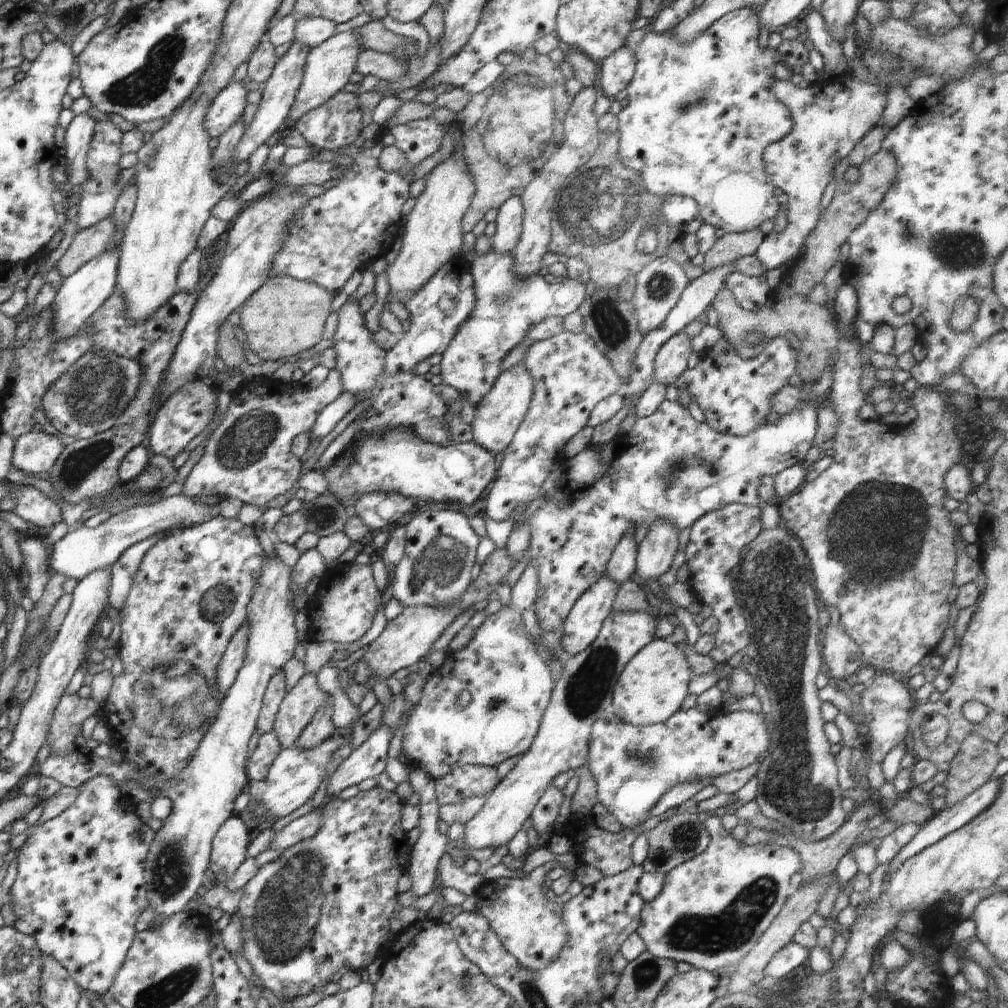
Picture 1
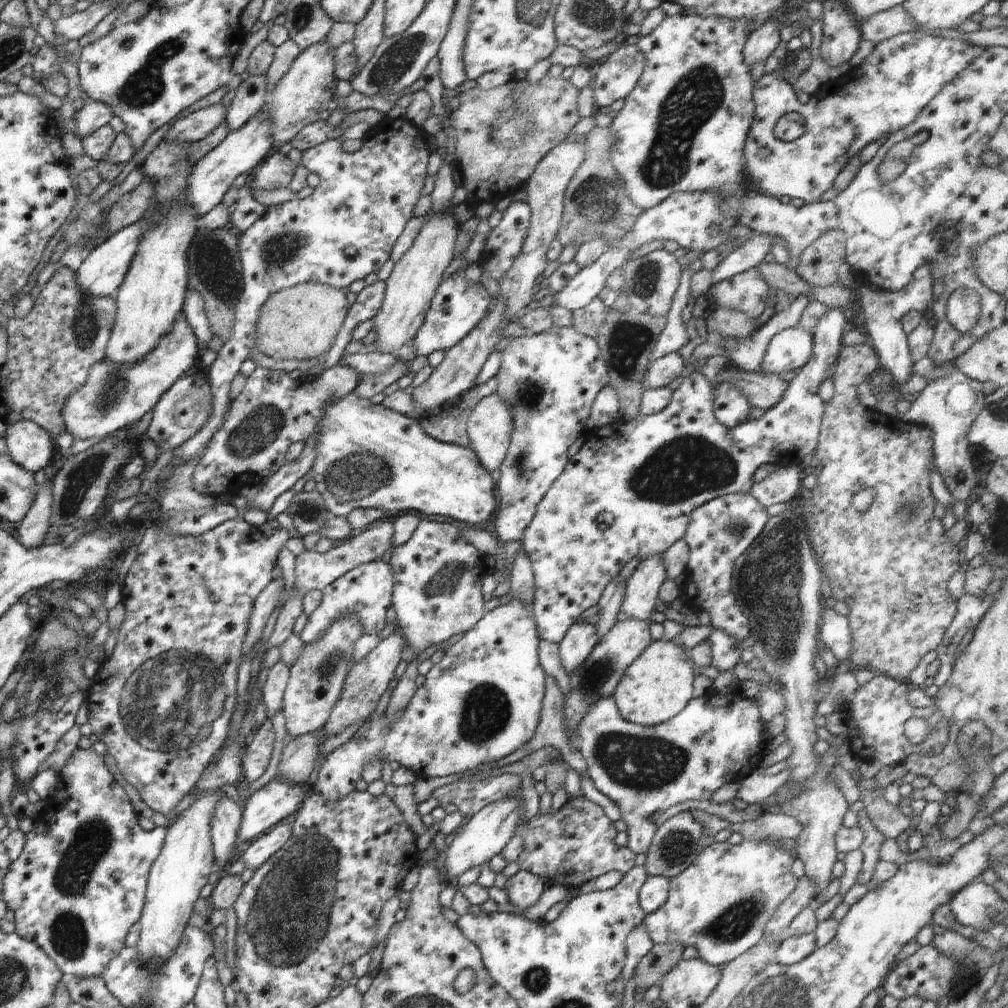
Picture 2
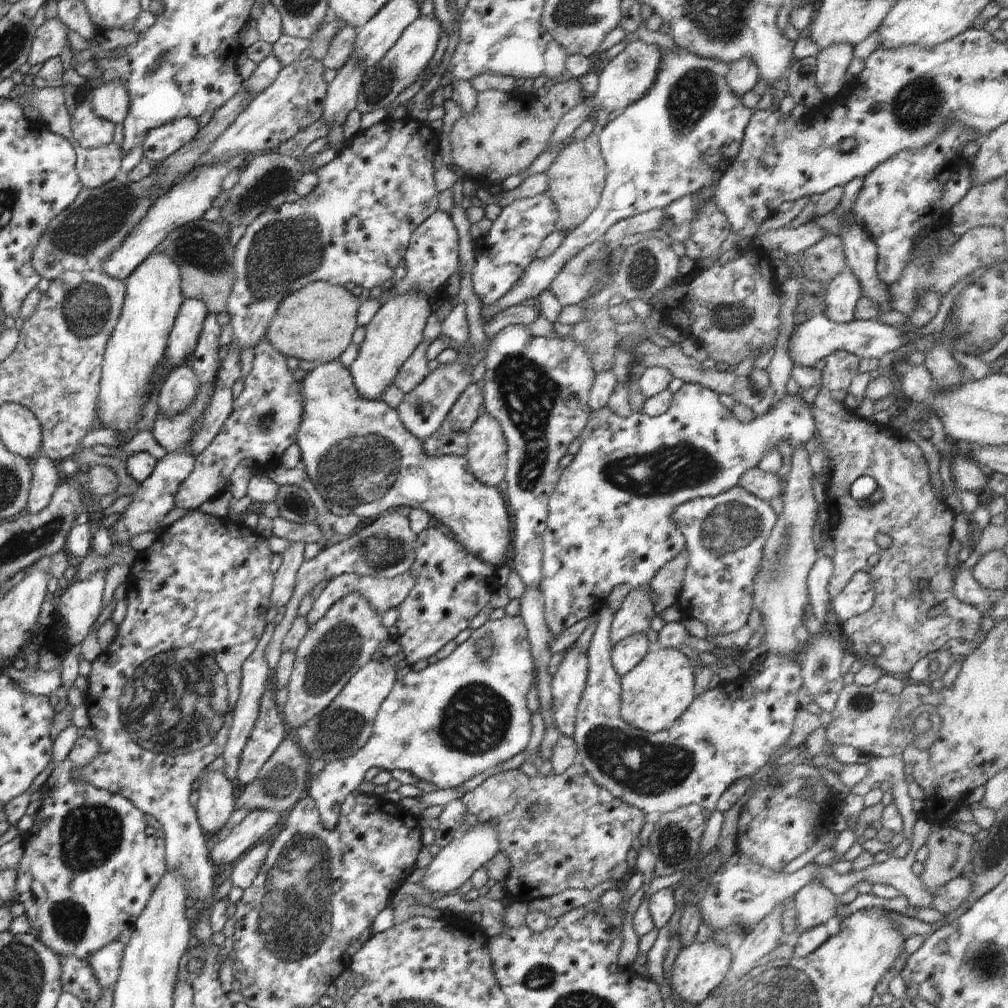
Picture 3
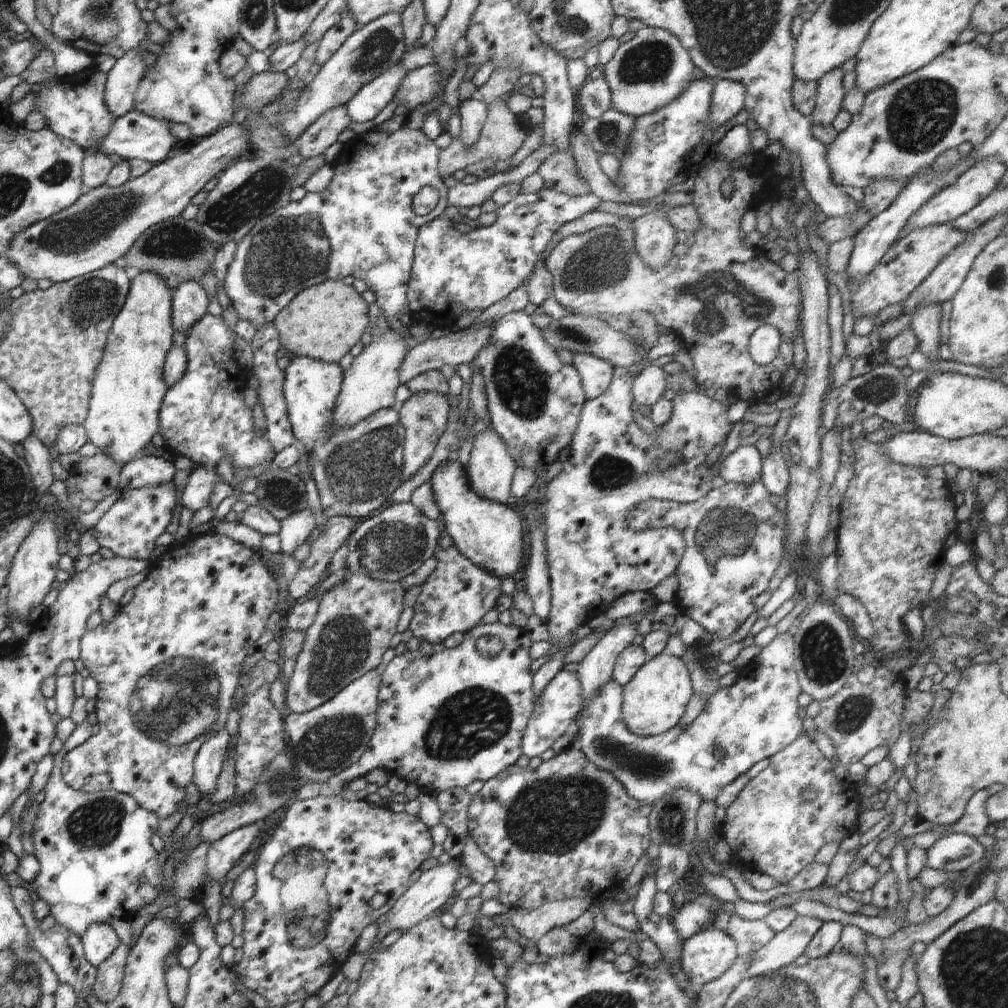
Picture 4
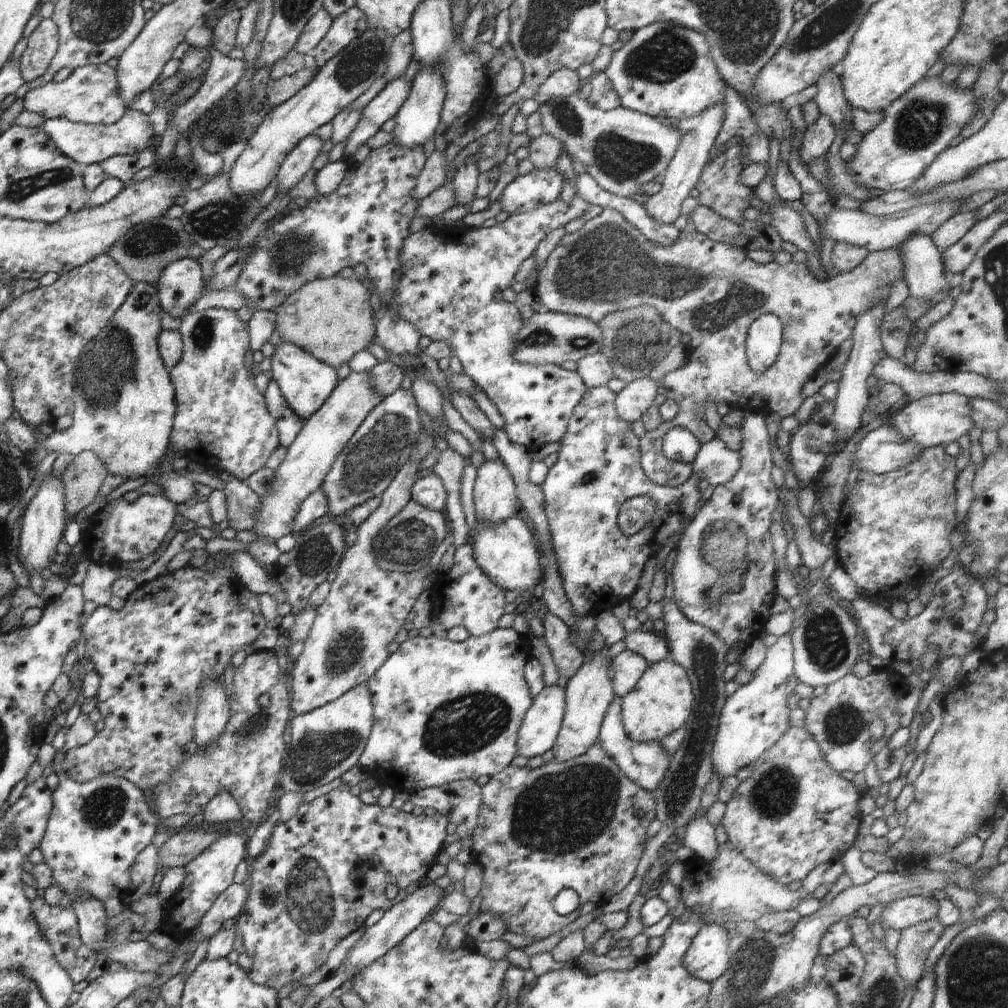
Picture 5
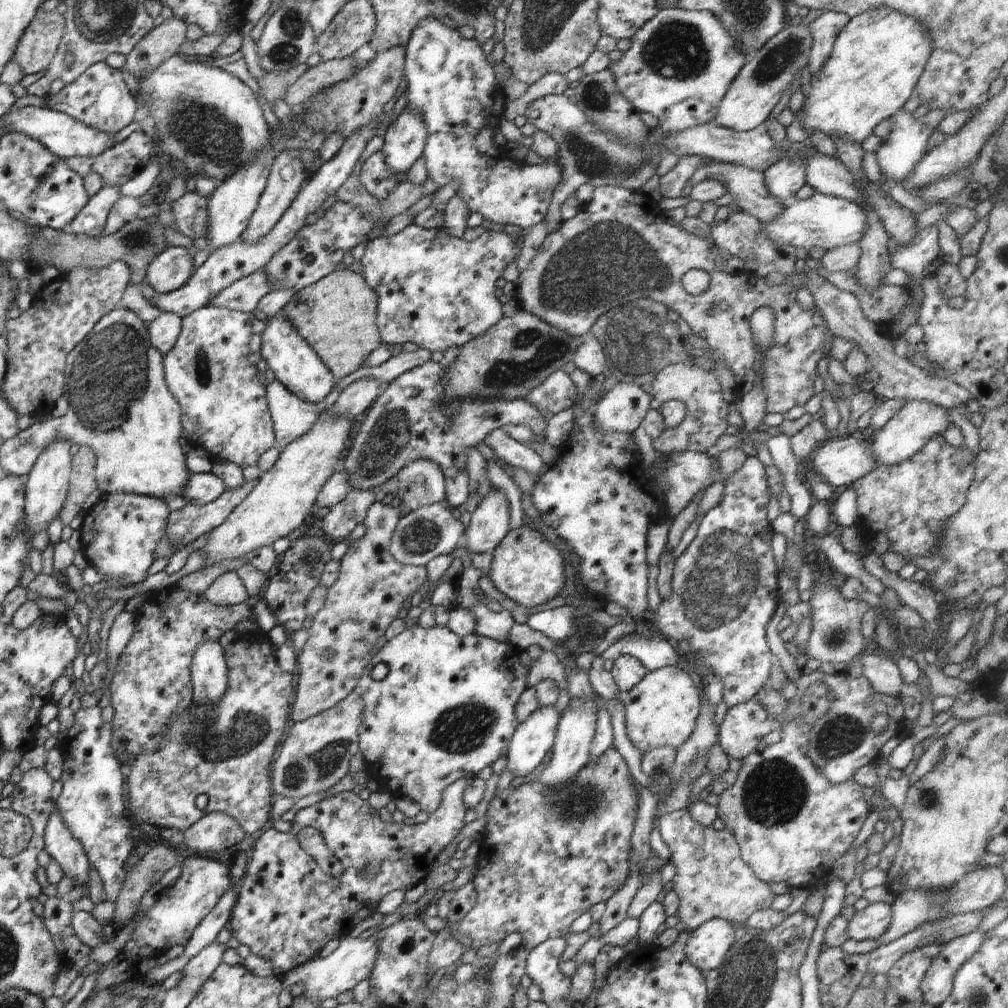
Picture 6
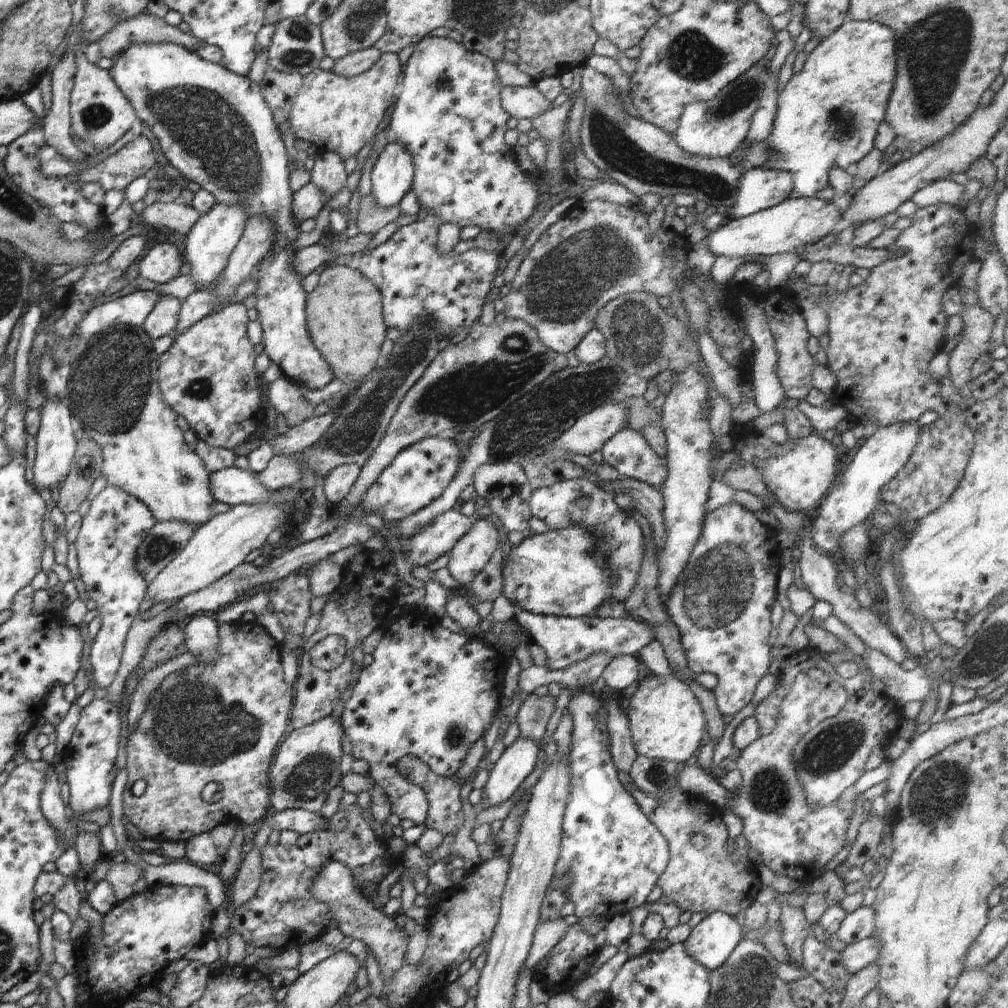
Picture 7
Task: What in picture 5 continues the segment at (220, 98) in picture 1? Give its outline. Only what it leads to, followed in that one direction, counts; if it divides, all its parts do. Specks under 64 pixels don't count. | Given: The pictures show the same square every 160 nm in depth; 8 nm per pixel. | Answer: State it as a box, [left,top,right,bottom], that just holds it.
[42,108,158,166]

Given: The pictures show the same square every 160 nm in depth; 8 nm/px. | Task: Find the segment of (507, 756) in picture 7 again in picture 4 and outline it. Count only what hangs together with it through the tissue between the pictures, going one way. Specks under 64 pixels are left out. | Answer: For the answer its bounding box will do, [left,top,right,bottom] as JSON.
[522,669,585,758]

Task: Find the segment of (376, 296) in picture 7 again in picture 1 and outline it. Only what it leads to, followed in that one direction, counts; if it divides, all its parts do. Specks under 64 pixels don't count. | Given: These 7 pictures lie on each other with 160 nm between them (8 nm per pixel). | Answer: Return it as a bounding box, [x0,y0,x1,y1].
[237,275,335,360]

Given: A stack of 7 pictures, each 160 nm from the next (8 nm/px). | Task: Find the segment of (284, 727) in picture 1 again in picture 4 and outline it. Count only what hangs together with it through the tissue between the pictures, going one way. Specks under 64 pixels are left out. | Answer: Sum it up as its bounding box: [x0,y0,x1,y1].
[285,568,406,714]

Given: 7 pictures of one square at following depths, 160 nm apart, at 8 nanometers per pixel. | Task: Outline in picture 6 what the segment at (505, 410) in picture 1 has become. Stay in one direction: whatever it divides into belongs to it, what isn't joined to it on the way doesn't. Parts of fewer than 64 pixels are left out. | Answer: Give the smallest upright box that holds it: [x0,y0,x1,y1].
[464,488,510,553]

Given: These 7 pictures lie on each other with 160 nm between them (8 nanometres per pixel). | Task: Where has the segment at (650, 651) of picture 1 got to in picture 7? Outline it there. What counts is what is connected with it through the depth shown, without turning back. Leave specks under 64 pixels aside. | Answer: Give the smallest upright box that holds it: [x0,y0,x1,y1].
[626,672,706,762]

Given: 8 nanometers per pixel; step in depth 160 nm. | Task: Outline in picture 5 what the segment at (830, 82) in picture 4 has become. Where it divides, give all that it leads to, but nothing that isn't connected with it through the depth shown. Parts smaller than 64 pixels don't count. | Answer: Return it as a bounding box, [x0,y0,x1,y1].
[799,113,835,166]

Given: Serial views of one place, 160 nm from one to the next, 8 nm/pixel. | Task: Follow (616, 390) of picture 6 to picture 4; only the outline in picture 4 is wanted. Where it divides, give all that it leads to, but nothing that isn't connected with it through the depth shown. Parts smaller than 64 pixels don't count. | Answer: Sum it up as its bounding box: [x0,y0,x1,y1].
[631,366,669,407]

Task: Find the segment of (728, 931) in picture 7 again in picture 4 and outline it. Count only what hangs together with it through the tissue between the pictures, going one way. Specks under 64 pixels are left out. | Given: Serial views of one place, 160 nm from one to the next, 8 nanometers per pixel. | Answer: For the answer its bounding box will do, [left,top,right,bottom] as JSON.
[681,926,739,988]

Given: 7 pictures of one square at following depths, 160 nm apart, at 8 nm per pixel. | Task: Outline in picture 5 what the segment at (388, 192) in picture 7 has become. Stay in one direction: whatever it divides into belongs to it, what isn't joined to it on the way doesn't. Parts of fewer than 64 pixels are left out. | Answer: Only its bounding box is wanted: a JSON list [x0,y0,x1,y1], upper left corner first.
[389,67,445,148]

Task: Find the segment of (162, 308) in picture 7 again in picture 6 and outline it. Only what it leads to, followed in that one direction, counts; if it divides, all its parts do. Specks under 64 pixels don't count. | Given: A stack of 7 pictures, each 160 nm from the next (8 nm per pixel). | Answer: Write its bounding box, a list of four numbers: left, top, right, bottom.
[146,312,181,355]

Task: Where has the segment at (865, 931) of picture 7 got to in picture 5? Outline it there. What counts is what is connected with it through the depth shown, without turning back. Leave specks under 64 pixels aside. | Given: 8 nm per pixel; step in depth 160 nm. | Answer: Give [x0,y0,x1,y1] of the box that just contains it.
[881,895,939,930]

